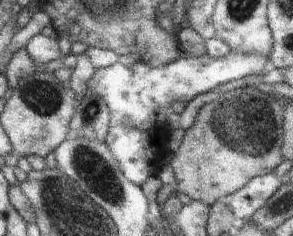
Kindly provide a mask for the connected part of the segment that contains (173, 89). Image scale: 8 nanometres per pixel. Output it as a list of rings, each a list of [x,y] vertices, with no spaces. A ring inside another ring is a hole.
[[[232,51],[219,58],[210,57],[207,53],[197,58],[186,56],[158,67],[143,64],[140,61],[130,65],[116,62],[108,67],[94,70],[85,91],[88,89],[94,94],[99,94],[109,107],[111,118],[106,139],[107,146],[123,169],[123,174],[132,183],[141,186],[148,177],[158,177],[156,173],[162,167],[162,161],[152,161],[152,153],[154,153],[152,143],[158,143],[156,109],[158,109],[158,123],[160,123],[158,127],[162,129],[162,123],[166,121],[168,113],[174,111],[174,101],[186,103],[196,95],[206,93],[222,83],[242,79],[254,73],[264,73],[270,68],[270,59],[266,56],[242,54],[240,57],[240,54]]]

